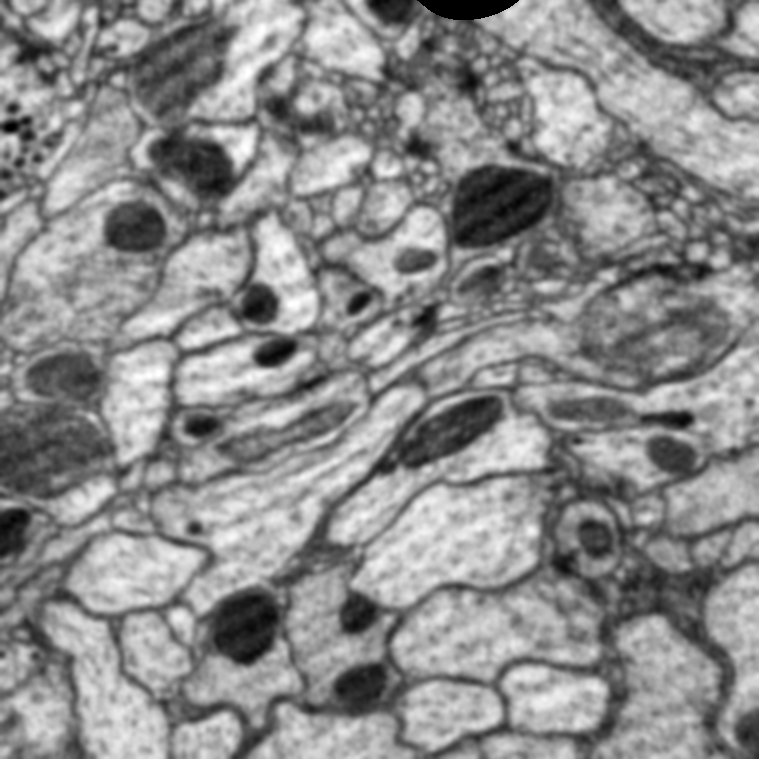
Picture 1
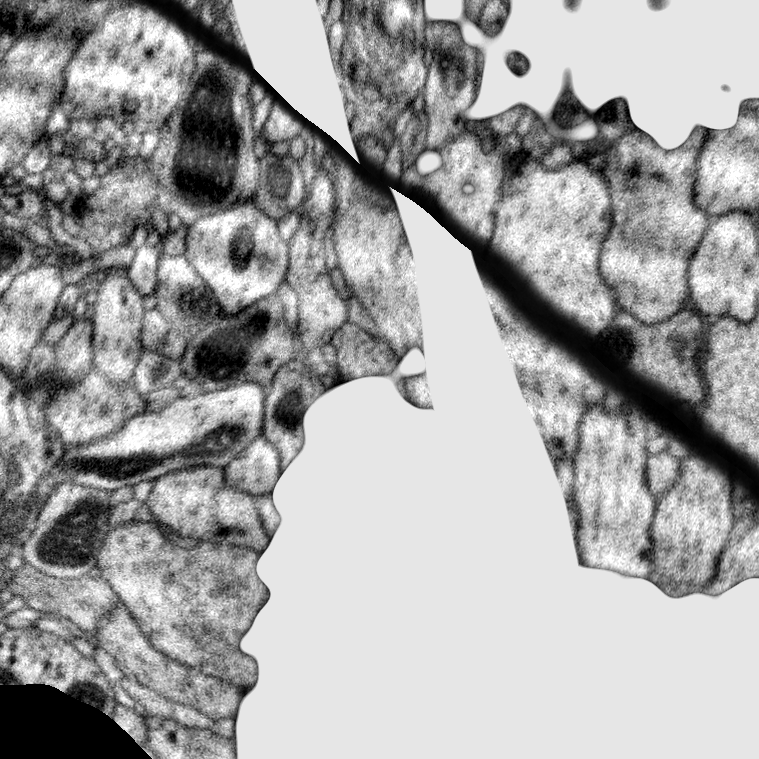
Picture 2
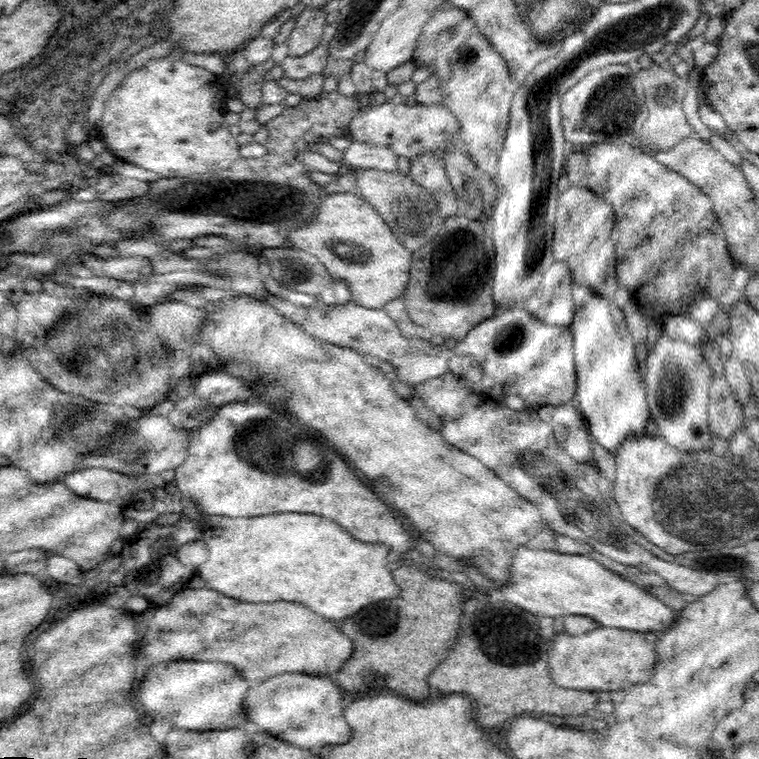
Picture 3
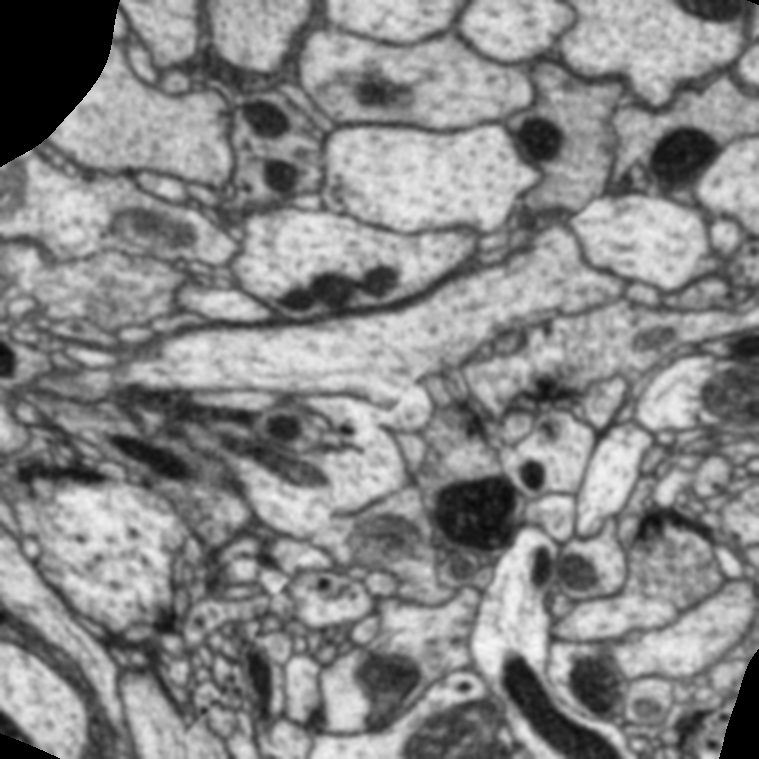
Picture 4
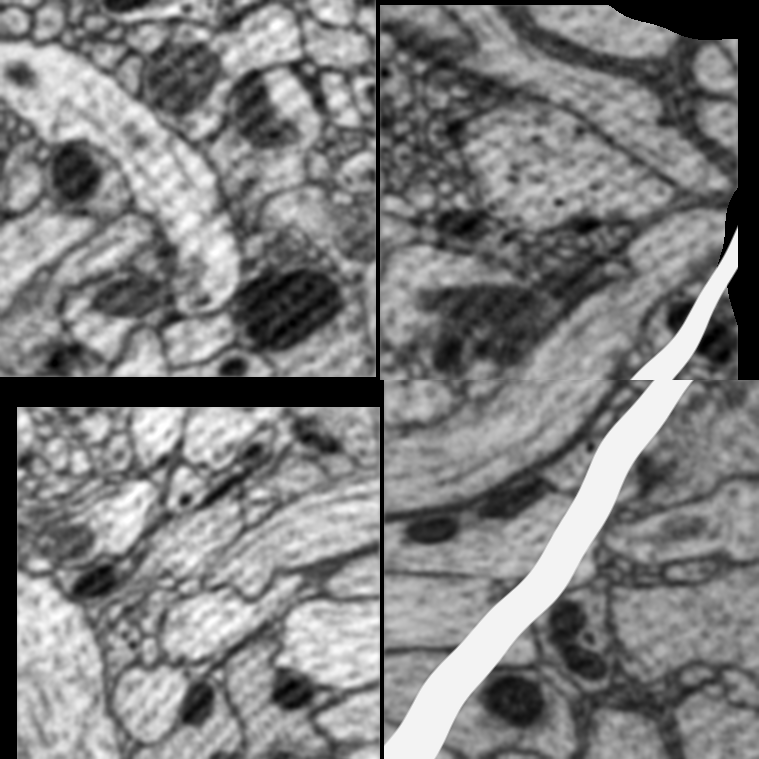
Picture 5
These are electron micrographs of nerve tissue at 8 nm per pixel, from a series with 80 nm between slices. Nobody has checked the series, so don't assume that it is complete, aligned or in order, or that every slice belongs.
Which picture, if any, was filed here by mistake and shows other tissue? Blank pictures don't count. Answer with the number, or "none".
none

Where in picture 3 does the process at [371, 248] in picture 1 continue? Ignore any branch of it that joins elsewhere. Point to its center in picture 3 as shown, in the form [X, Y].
[354, 244]

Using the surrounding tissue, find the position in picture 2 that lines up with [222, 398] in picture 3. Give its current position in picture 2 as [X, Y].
[400, 159]

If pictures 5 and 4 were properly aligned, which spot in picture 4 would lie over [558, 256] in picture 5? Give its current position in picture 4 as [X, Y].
[108, 449]

